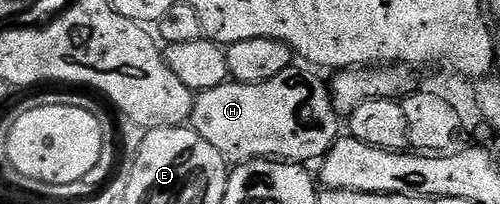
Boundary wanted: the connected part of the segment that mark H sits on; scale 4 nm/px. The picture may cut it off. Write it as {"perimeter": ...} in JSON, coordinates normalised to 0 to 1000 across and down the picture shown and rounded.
{"perimeter":[[[578,333],[556,353],[556,373],[536,402],[492,412],[458,392],[436,431],[398,446],[384,525],[382,632],[396,642],[404,686],[412,686],[412,706],[428,706],[428,725],[436,725],[464,804],[506,784],[566,784],[618,804],[616,794],[630,799],[646,779],[656,730],[672,701],[684,637],[684,598],[664,510],[664,471],[652,402],[614,363],[608,343],[592,338]]]}

